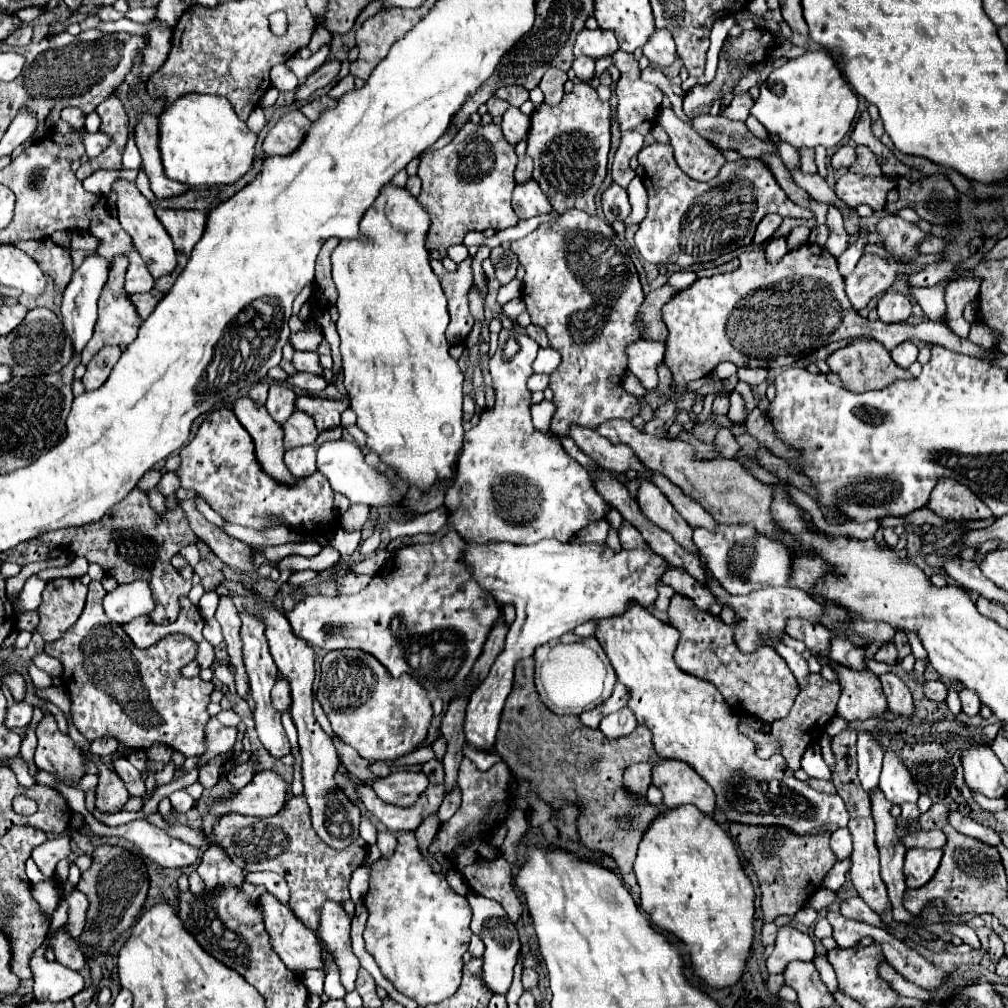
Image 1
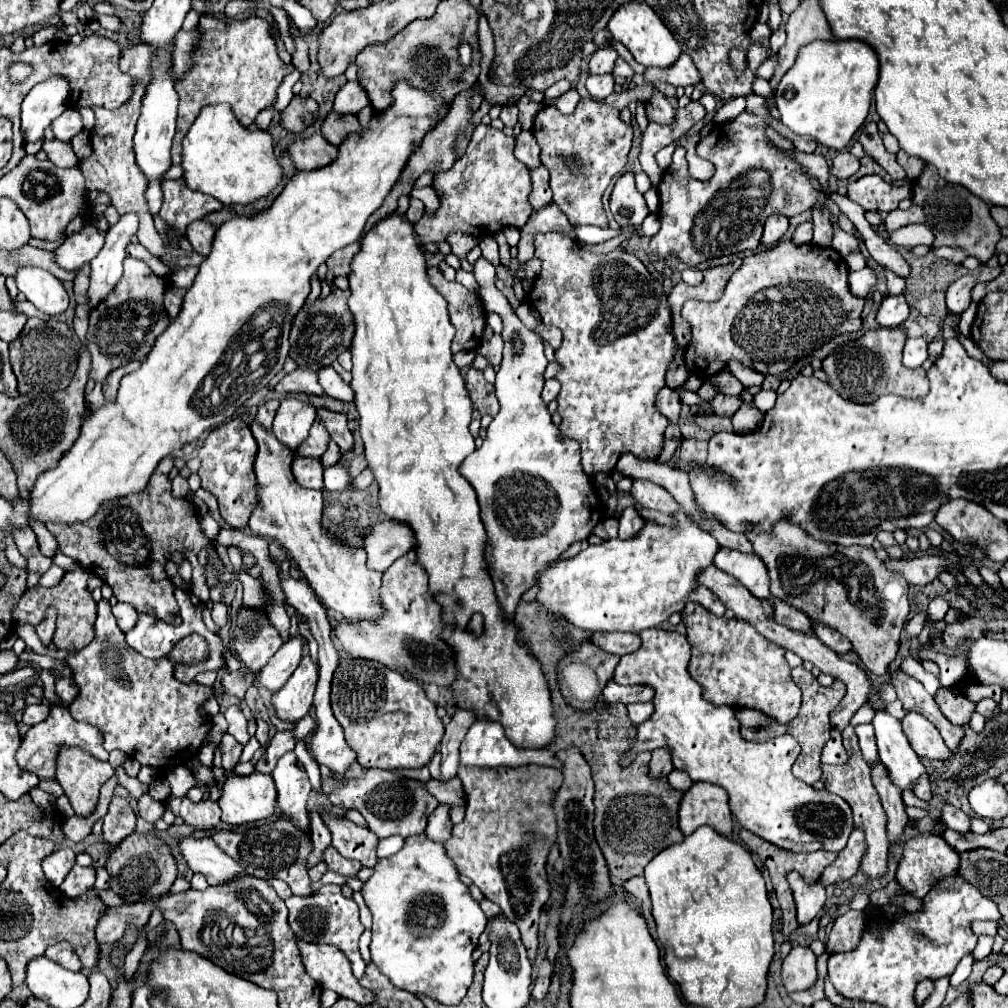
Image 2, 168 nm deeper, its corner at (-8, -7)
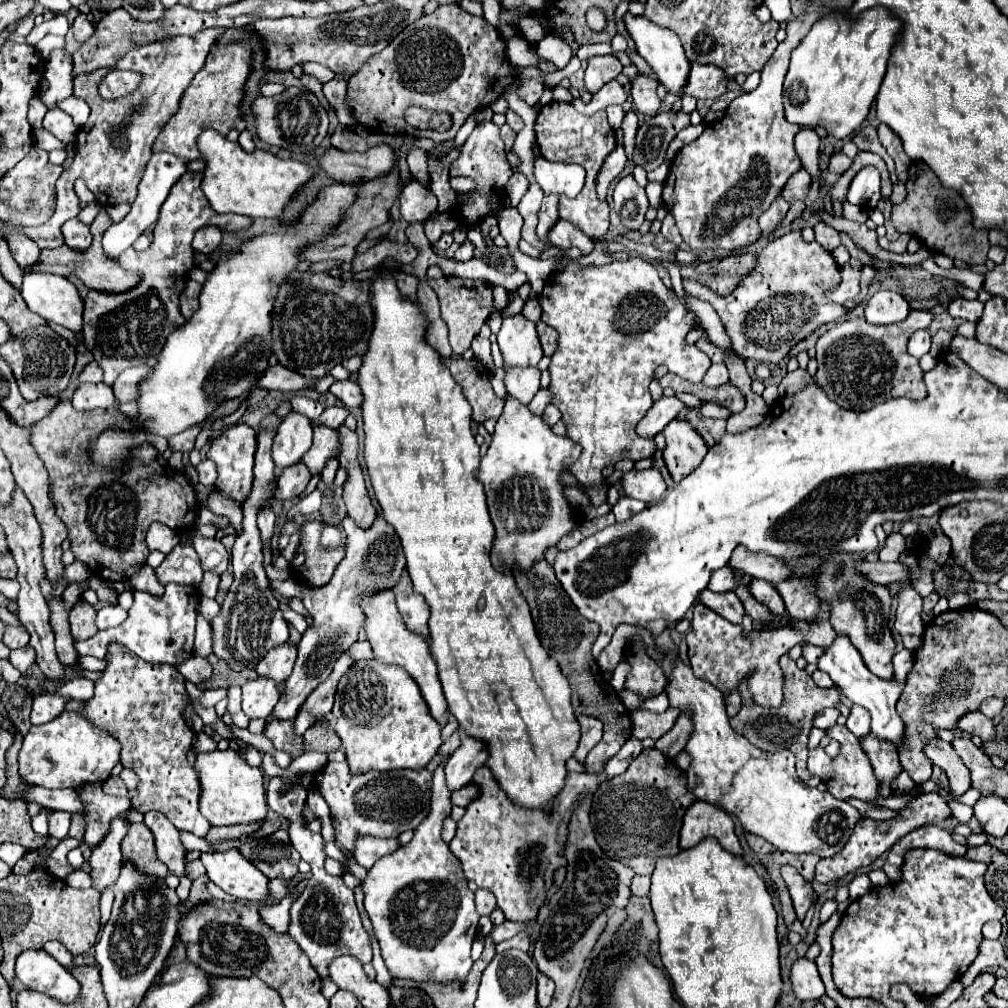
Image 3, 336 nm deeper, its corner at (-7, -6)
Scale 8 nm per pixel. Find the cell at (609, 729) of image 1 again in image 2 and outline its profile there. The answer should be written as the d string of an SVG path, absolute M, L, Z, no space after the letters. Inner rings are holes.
M644 702L644 704L630 704L628 706L628 716L632 720L632 724L640 724L644 720L648 720L654 712L654 704L652 702Z

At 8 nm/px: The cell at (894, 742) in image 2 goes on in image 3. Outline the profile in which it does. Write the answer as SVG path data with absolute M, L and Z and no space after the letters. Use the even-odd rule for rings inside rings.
M837 635L833 645L825 649L825 655L819 659L817 667L821 671L825 671L835 681L835 685L841 687L843 695L847 695L849 701L865 707L871 713L871 719L873 719L871 721L871 733L877 739L889 741L897 749L901 749L905 745L905 723L897 715L895 703L897 703L897 699L899 699L899 695L901 695L901 691L905 687L905 679L907 679L909 671L913 669L913 653L909 649L903 649L903 651L895 653L895 657L893 657L893 669L895 669L893 679L881 679L881 677L873 675L867 669L867 665L861 659L861 653L851 645L851 641L845 635Z

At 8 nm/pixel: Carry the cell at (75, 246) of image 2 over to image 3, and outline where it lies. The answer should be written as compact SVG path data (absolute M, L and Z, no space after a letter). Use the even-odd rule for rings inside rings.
M69 219L63 227L63 237L65 237L65 245L71 247L73 251L85 251L85 247L91 245L91 233L89 233L89 225L83 225L79 219Z

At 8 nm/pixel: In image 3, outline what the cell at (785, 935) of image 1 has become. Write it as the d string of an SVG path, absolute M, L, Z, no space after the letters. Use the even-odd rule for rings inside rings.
M801 957L793 963L791 985L793 985L793 993L801 1001L805 1001L805 999L817 1001L821 995L825 995L825 987L817 973L817 965L813 961L809 961L807 957Z

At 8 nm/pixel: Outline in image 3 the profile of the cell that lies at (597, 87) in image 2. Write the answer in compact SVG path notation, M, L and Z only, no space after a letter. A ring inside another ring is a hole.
M609 81L605 87L601 87L601 89L593 95L589 107L577 107L577 111L581 111L583 115L593 115L593 113L605 109L607 105L621 105L625 99L627 99L625 87L619 85L617 81Z

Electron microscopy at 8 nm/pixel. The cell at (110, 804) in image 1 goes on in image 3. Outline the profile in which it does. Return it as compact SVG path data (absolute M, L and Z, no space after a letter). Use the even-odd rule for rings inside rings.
M115 817L111 821L109 833L105 839L93 849L93 855L89 859L91 863L91 877L95 881L95 889L103 891L105 887L111 887L117 881L117 875L121 871L121 839L129 831L129 821L125 817Z

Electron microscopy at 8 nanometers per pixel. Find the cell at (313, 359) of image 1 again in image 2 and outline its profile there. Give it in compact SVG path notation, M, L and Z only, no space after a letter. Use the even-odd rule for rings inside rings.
M326 366L322 370L318 370L318 378L320 378L320 384L324 388L324 392L336 400L342 400L342 402L352 402L354 400L354 390L350 388L350 384L346 384L340 374L332 368L332 366Z

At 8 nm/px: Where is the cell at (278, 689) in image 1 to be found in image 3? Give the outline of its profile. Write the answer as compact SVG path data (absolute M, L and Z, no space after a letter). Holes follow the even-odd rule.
M345 517L343 529L347 535L347 555L337 565L335 575L327 585L311 591L309 589L299 591L299 585L293 577L287 581L269 580L270 587L275 587L283 596L301 599L301 603L305 605L305 609L315 621L315 625L303 633L297 645L299 653L297 653L295 669L291 677L285 681L285 691L281 693L279 703L271 711L269 719L295 719L307 695L329 677L337 657L341 655L339 651L341 649L345 651L351 643L355 643L357 633L363 627L363 611L357 607L361 593L391 589L399 581L405 569L405 555L403 555L399 537L393 533L393 527L383 517L377 517L369 529L361 529L353 523L353 519Z

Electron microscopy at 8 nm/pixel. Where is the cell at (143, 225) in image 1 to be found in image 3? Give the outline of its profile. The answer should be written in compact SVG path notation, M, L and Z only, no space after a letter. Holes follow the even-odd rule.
M203 29L193 37L171 37L159 43L149 43L145 47L133 49L123 59L117 61L117 69L133 69L143 73L143 81L137 91L117 101L103 101L97 93L97 83L105 75L105 69L91 71L89 75L75 77L75 97L81 97L91 107L89 121L77 133L77 155L69 169L57 181L57 209L53 217L41 227L22 227L21 232L31 237L41 249L63 245L61 225L77 217L79 199L73 191L75 179L83 179L87 189L95 193L101 205L131 203L137 197L137 185L151 157L151 147L163 125L179 109L179 99L189 87L191 79L203 67L211 45L225 29Z

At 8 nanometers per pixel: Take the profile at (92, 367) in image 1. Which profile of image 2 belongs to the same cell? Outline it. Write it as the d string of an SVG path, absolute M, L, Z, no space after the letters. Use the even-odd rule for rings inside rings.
M134 360L134 362L130 362L130 364L126 364L126 366L114 370L114 372L106 378L106 384L104 384L104 396L106 396L108 402L116 400L116 394L118 394L118 388L120 388L120 380L122 380L126 374L130 374L130 372L134 372L134 370L138 370L138 368L140 368L140 362Z

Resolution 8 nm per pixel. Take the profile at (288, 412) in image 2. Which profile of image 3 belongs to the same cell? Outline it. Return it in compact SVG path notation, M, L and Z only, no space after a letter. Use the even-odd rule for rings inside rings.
M289 411L275 433L273 439L273 461L279 469L285 469L293 463L299 463L303 453L311 447L313 431L311 421L295 411Z

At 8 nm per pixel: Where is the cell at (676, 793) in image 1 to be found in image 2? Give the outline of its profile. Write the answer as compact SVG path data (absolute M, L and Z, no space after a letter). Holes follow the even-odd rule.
M692 784L680 804L680 830L690 836L698 826L712 826L718 834L732 834L732 814L728 808L728 796L720 786Z

